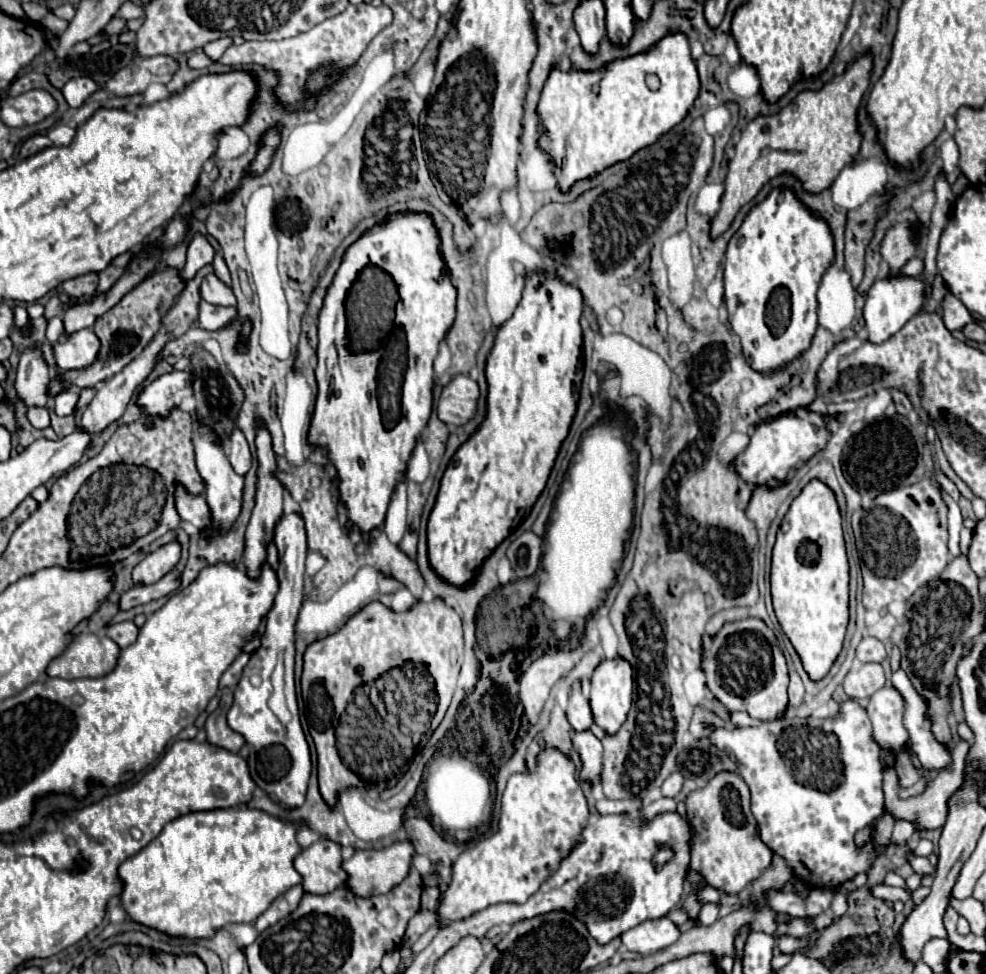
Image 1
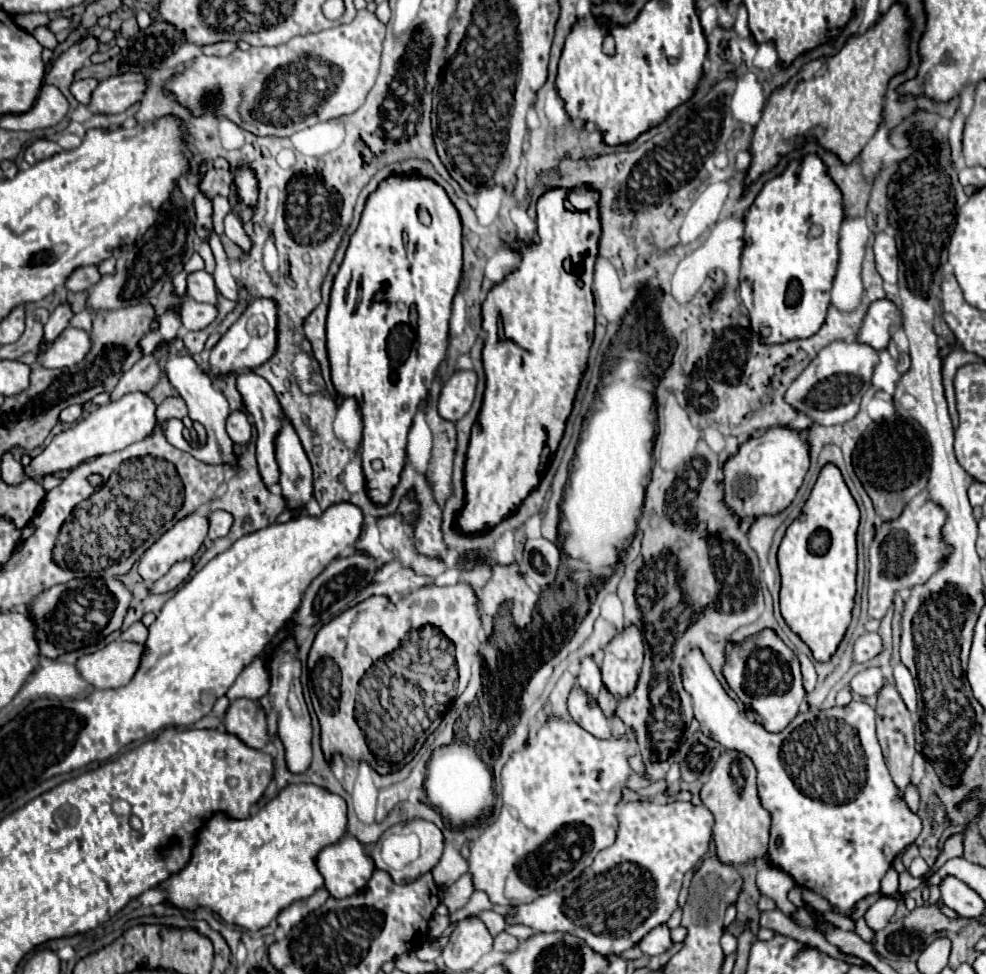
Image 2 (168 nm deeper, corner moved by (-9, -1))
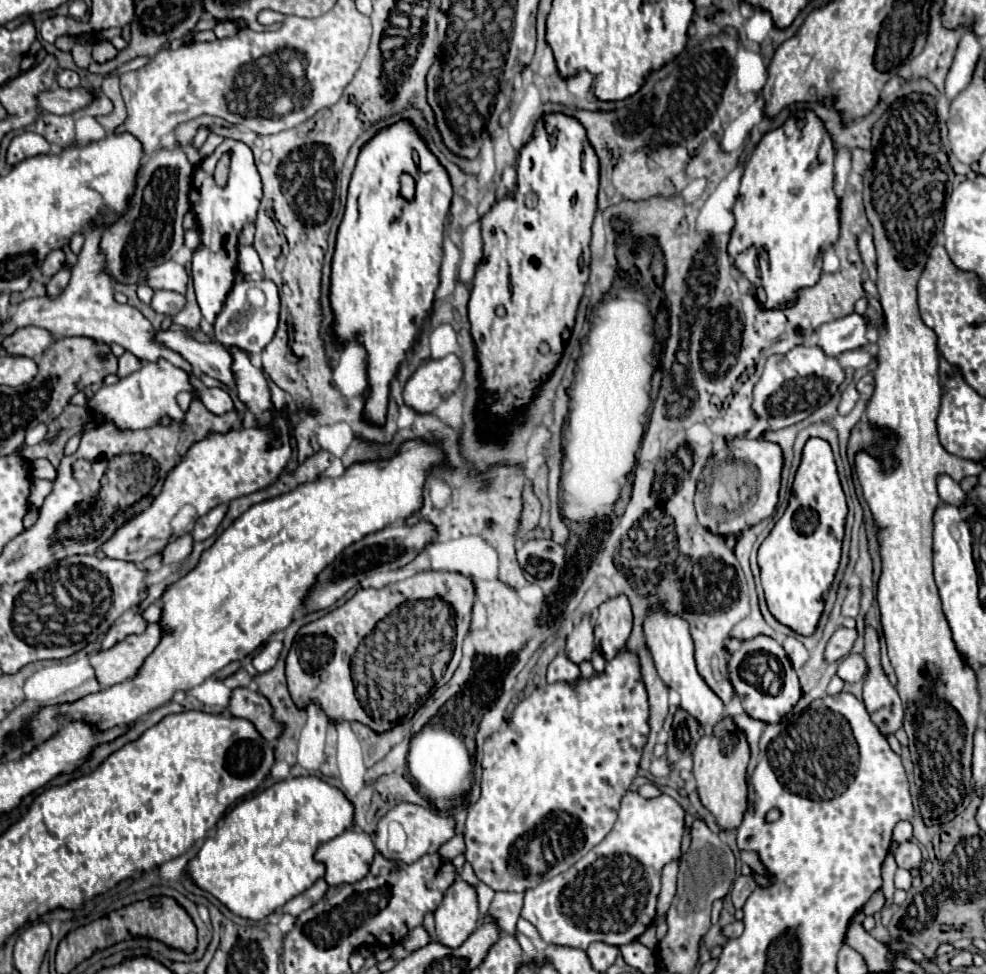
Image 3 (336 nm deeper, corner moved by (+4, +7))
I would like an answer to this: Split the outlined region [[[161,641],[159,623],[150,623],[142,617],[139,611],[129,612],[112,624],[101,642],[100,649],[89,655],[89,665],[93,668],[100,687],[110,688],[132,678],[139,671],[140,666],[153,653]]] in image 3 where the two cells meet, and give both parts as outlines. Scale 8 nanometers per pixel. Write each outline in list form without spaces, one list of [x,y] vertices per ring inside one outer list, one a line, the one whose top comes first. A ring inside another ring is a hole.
[[[139,611],[129,612],[121,619],[112,624],[110,630],[106,633],[105,638],[101,642],[100,649],[108,649],[117,642],[124,640],[133,634],[141,634],[144,632],[148,625],[148,622],[142,617]]]
[[[150,623],[141,634],[133,634],[108,649],[98,649],[89,655],[100,687],[110,688],[132,678],[161,641],[159,623]]]

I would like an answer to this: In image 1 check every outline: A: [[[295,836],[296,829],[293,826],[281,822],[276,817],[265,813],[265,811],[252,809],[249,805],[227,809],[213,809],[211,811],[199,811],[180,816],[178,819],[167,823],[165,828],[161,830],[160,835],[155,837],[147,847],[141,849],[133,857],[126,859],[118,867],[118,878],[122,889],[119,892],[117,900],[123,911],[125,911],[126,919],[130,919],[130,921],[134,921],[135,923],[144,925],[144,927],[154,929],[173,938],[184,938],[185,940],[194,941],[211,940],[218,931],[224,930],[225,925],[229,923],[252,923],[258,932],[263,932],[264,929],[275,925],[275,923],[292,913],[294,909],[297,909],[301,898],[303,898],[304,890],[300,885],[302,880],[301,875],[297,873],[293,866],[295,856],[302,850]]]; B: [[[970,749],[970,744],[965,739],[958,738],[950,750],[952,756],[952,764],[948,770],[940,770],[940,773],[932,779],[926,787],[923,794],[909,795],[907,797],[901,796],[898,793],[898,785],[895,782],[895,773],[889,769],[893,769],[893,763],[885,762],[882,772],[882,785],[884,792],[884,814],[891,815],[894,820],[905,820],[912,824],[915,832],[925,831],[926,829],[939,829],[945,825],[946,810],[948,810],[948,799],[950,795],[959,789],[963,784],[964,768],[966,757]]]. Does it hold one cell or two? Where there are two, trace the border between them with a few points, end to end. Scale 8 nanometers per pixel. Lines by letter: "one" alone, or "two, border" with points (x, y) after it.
A: two, border (299, 884), (294, 884), (285, 890), (254, 923)
B: one

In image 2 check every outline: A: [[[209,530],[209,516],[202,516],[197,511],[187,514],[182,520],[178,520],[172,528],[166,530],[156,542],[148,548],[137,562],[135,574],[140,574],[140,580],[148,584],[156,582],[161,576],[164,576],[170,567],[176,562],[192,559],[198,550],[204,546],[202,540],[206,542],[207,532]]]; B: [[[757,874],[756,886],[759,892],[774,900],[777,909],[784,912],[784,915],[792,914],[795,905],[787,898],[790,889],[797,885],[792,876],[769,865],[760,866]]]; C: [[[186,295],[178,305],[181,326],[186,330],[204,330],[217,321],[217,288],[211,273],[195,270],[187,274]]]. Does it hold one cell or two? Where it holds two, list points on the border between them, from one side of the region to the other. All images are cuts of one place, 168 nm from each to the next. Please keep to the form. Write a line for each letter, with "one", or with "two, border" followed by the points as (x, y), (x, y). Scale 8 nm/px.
A: one
B: one
C: two, border (186, 295), (189, 295), (196, 301), (213, 303), (215, 305)

